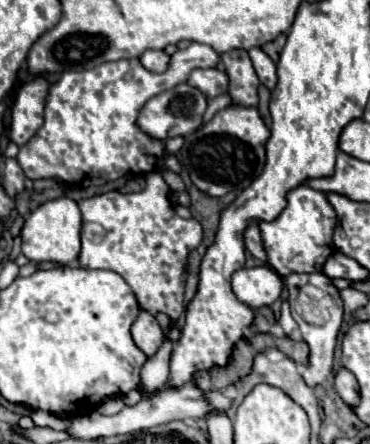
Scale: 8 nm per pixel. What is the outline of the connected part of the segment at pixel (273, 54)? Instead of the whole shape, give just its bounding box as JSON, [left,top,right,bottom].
[262,34,286,62]

